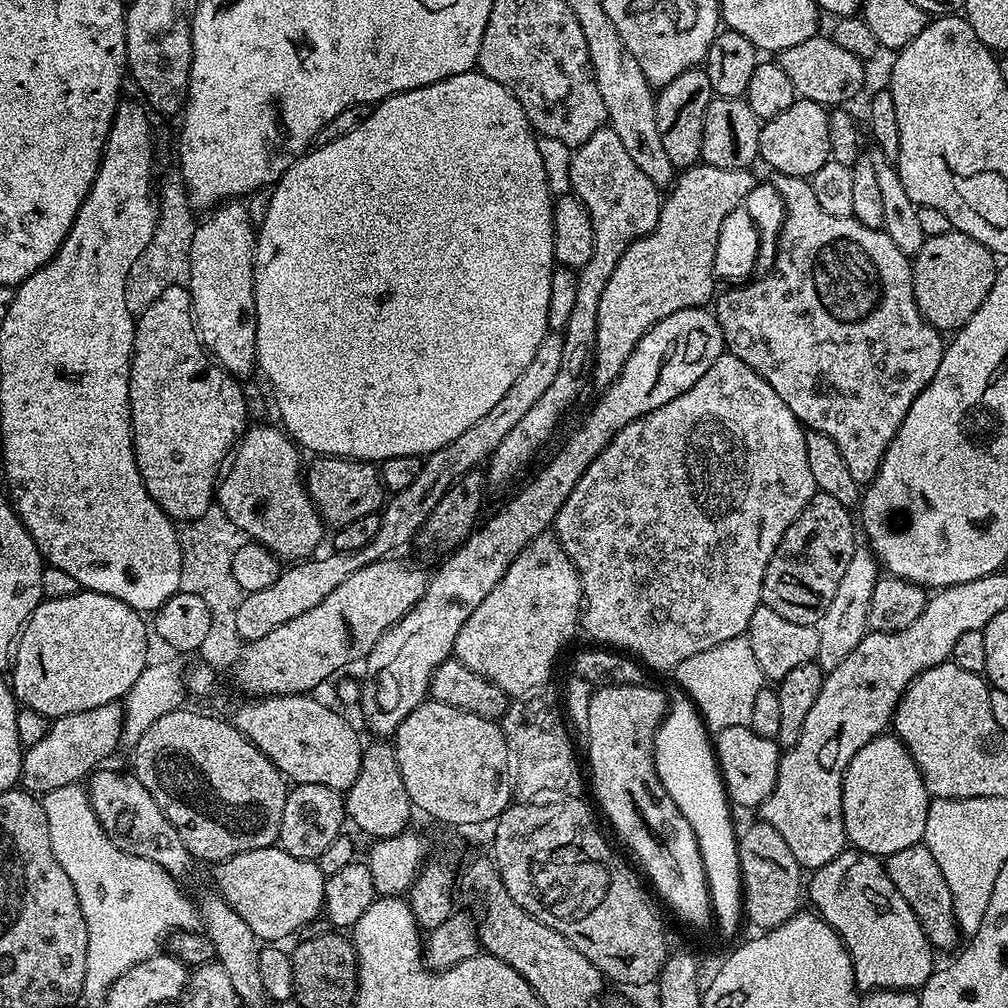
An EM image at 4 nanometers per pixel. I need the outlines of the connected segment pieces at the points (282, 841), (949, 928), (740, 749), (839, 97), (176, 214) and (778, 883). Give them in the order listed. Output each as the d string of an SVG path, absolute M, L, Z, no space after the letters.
M298 784L288 789L286 806L282 810L282 826L278 846L294 858L319 861L320 856L344 831L346 813L344 796L330 786Z
M921 842L914 846L906 846L906 850L898 850L898 854L890 854L883 861L883 865L890 882L894 882L898 894L902 894L910 910L914 910L933 949L940 951L941 948L942 951L951 953L961 943L962 933L956 927L950 886L946 886L946 877L942 875L938 862L934 862L934 854L930 854L930 850Z
M730 726L730 730L715 733L714 747L729 801L737 809L759 809L776 785L782 755L780 745L770 738L762 738L762 734L754 734L754 730L748 726Z
M817 34L806 38L806 42L798 42L798 46L790 46L786 50L778 53L778 63L782 70L786 70L790 82L794 82L794 90L797 97L810 102L818 102L825 106L844 106L852 100L864 88L864 68L865 61L858 59L850 50L842 50L827 35Z
M172 170L164 176L162 190L158 192L158 213L154 238L150 246L135 260L127 272L125 287L126 308L133 316L145 312L151 302L157 300L162 292L172 285L185 285L189 280L190 246L197 226L194 210L188 200L188 189L178 170Z
M763 822L752 824L739 833L736 849L740 863L740 881L744 887L744 915L747 923L757 924L757 929L767 930L782 926L791 916L801 911L802 869L790 854L790 846L782 839L782 834L774 826Z

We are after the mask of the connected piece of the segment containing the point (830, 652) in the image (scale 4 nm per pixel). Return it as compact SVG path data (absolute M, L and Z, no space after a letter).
M857 547L856 553L850 558L850 566L846 566L846 574L842 574L842 582L834 593L830 606L826 606L822 618L814 625L820 635L815 663L819 664L825 673L835 670L850 654L850 650L854 650L854 646L862 642L865 632L869 631L870 594L874 594L874 586L881 576L882 568L875 555L867 547Z

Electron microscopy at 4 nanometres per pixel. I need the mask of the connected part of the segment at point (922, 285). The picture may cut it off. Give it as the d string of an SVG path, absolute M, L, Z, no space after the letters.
M955 230L927 237L916 252L912 265L912 285L916 305L925 320L939 328L941 333L952 334L982 306L998 271L998 260L982 242Z

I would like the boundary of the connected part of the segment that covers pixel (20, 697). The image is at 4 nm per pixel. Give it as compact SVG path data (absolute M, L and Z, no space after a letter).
M81 590L70 594L69 596L53 596L40 601L39 606L30 614L30 618L24 623L24 630L20 633L19 640L16 641L16 650L14 659L10 665L10 687L12 695L23 707L30 710L38 710L42 715L55 718L57 716L65 716L66 714L74 714L82 710L94 710L94 706L106 706L123 701L128 695L130 686L134 686L134 682L138 682L138 674L142 674L142 670L147 668L150 663L148 657L148 636L150 640L150 628L144 625L145 617L136 609L126 606L126 602L122 602L118 598L110 598L110 594L98 594Z

